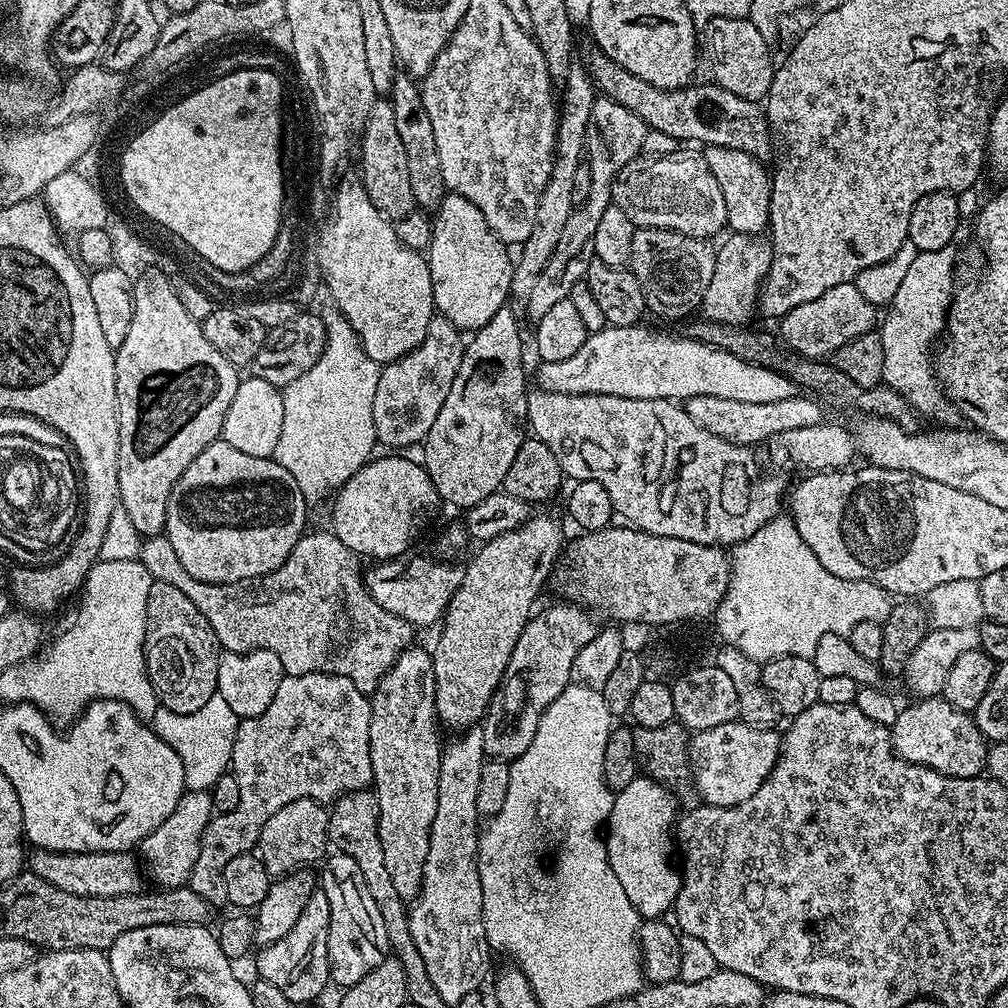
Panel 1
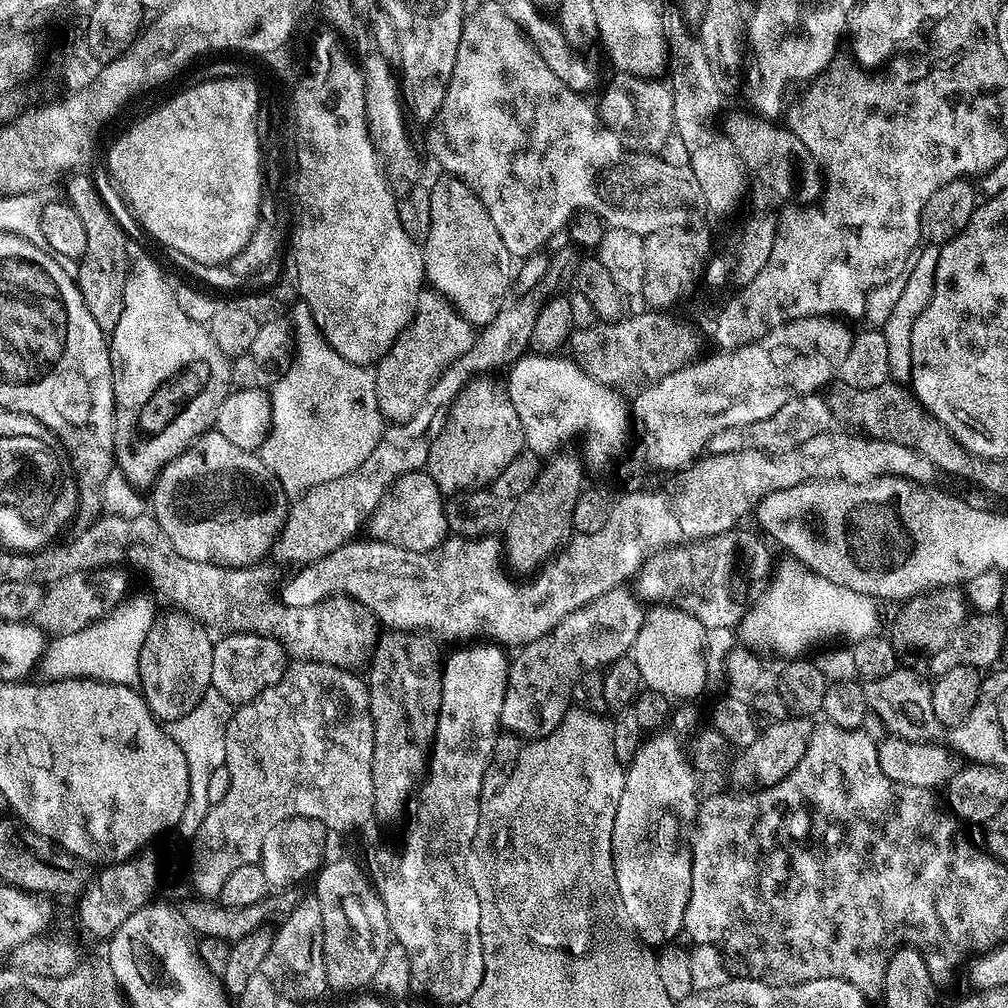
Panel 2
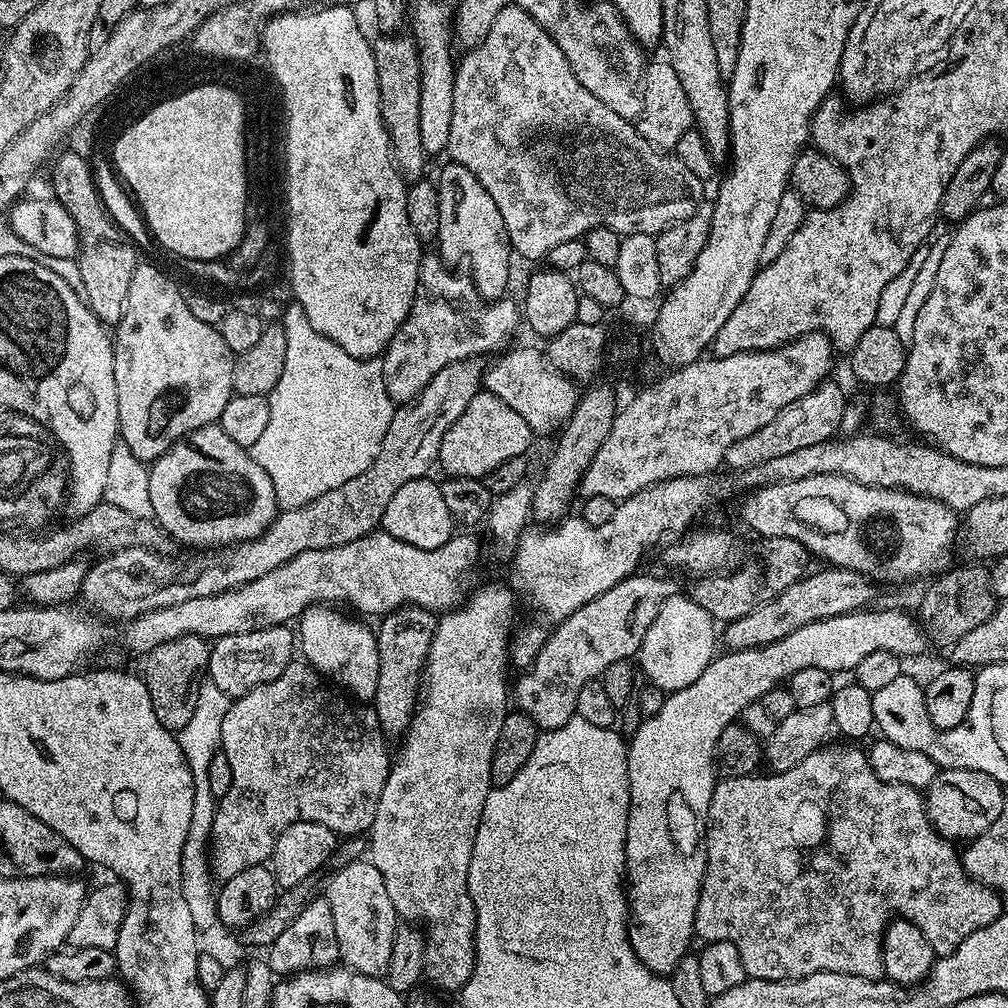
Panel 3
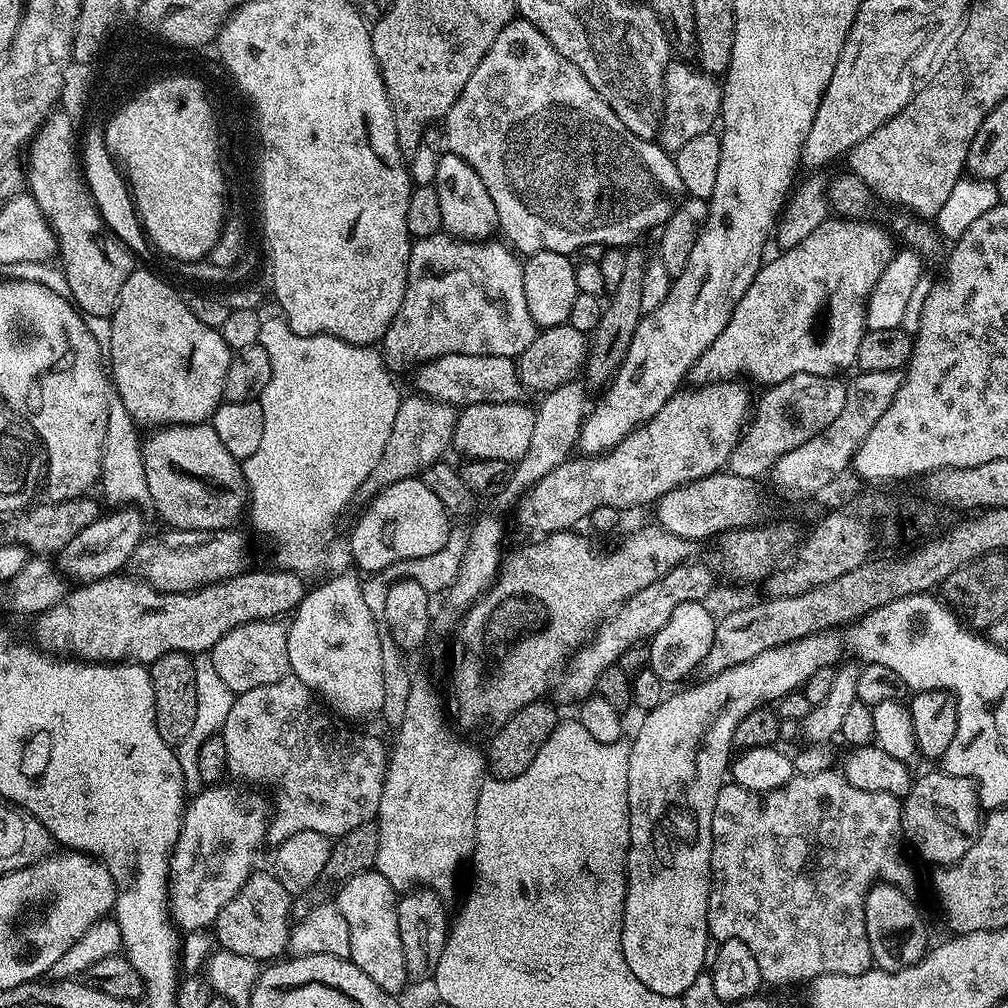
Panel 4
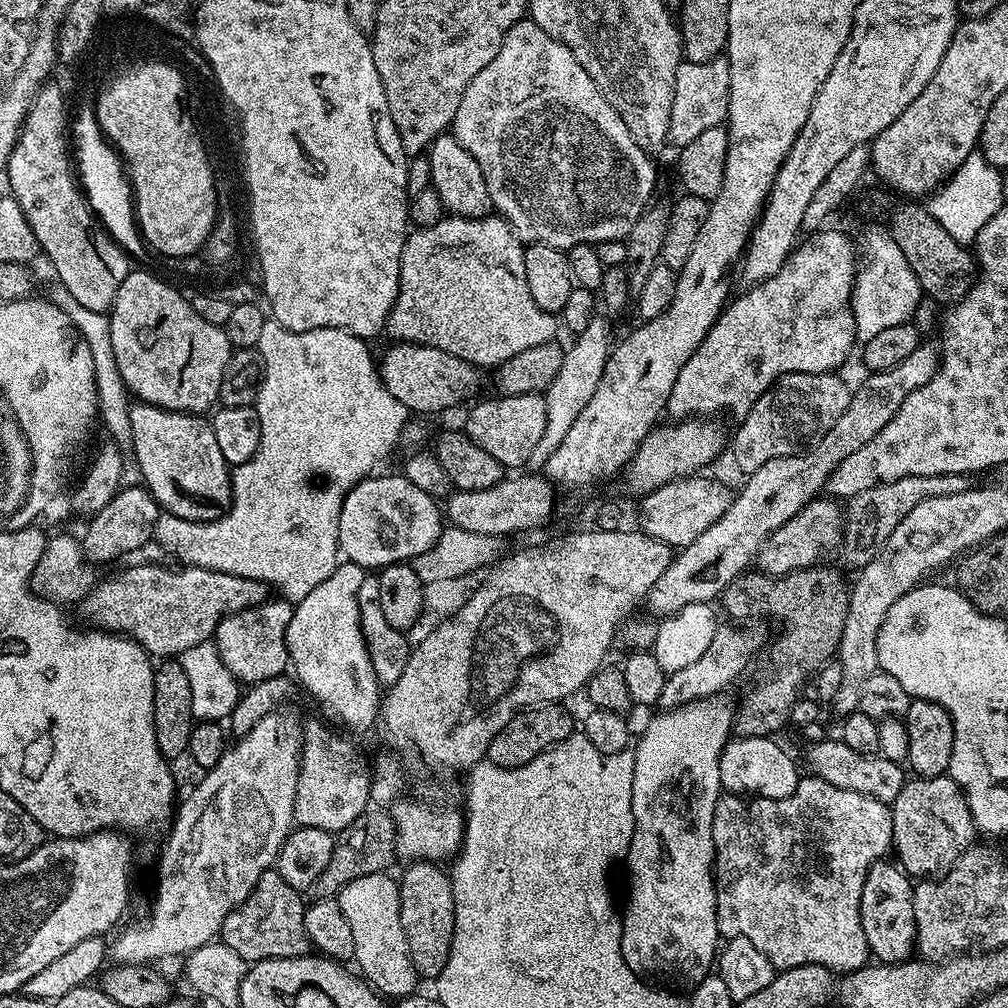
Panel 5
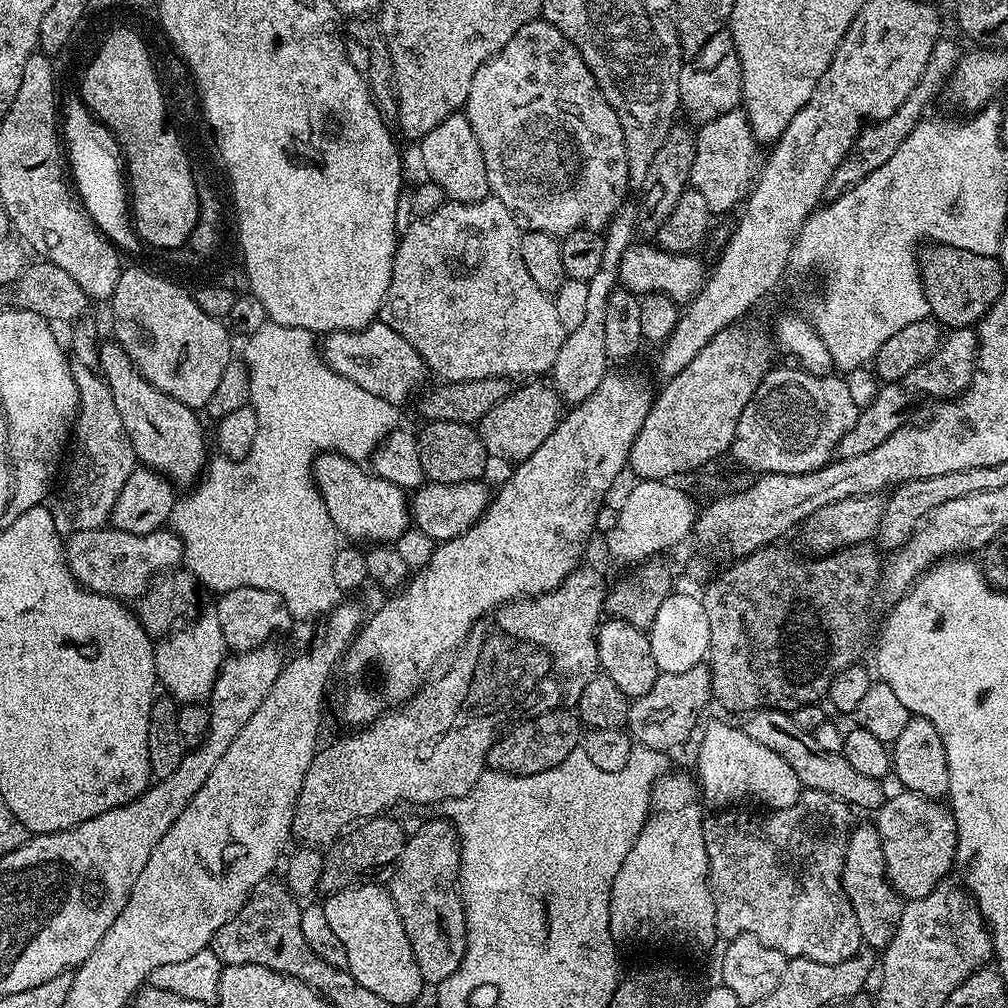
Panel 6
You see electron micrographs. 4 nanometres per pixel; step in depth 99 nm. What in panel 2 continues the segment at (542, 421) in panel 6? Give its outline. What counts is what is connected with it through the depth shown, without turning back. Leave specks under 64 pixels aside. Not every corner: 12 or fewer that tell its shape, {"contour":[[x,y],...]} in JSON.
{"contour":[[471,379],[429,447],[445,498],[525,451],[507,387]]}

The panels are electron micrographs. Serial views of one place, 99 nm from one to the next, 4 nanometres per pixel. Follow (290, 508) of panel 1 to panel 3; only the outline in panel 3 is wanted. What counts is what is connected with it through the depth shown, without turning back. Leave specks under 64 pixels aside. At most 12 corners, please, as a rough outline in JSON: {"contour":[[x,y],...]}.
{"contour":[[219,423],[151,461],[151,515],[192,550],[258,539],[270,474]]}

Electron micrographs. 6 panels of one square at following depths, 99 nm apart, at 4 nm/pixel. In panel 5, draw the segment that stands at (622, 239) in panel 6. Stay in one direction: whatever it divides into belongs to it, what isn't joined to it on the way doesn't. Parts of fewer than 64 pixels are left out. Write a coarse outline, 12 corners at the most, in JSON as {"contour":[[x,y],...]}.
{"contour":[[597,314],[575,333],[547,392],[546,430],[530,454],[543,469],[590,394],[610,351]]}

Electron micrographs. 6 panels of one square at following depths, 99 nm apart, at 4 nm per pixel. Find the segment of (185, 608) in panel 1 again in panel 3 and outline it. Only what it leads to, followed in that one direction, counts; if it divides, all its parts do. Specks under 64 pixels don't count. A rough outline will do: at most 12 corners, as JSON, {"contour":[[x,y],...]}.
{"contour":[[179,636],[143,653],[158,722],[179,734],[208,671],[209,641]]}

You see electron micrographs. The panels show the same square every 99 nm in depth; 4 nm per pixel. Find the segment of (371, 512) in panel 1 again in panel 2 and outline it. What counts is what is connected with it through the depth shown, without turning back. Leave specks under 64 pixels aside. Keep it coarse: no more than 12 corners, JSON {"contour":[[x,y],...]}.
{"contour":[[421,470],[399,476],[367,535],[434,550],[449,535],[446,498]]}

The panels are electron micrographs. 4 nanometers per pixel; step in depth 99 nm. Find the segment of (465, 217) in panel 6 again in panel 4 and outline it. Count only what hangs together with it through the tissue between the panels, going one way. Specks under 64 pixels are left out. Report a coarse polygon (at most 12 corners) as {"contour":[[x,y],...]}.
{"contour":[[502,242],[406,286],[382,341],[399,374],[519,358],[538,329]]}

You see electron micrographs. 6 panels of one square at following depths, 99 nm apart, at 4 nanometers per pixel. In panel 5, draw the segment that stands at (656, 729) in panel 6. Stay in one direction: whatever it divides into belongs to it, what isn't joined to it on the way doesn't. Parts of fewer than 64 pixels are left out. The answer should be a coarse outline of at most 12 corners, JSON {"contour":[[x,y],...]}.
{"contour":[[717,623],[690,666],[665,675],[661,709],[723,693],[763,623]]}

